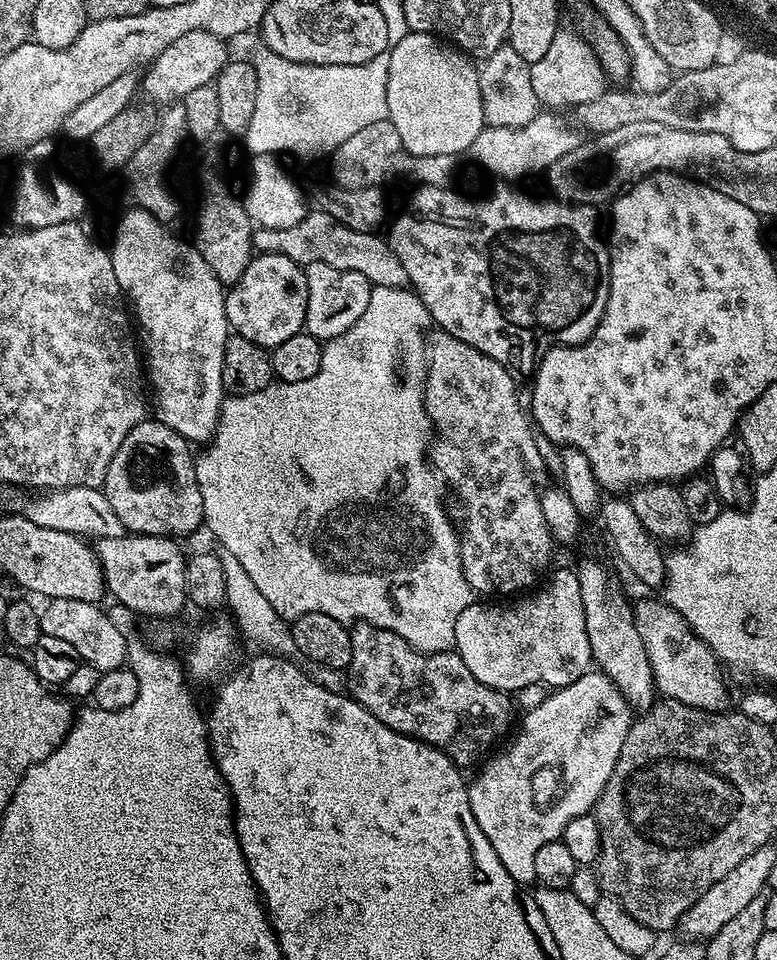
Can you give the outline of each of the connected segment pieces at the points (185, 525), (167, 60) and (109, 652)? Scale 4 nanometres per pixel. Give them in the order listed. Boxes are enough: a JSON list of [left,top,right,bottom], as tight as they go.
[[102,418,205,538],[142,31,230,101],[39,598,130,672]]

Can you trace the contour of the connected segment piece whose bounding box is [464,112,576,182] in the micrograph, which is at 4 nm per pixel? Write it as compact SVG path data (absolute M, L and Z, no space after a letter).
M543 113L524 127L508 128L485 125L464 153L465 159L506 178L508 182L525 176L526 172L545 171L552 164L572 152L576 138L562 124L556 122L551 113Z

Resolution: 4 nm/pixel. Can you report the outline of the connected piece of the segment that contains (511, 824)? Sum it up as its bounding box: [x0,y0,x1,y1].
[467,670,634,885]

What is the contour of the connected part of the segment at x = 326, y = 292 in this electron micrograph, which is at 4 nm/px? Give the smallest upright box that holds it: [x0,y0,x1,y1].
[304,261,374,342]

